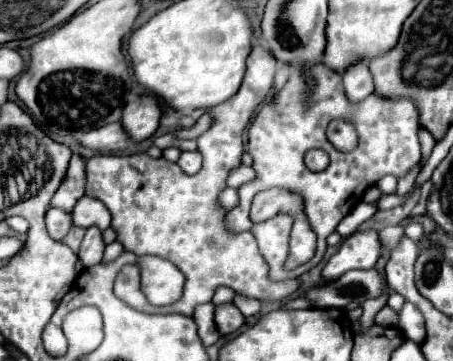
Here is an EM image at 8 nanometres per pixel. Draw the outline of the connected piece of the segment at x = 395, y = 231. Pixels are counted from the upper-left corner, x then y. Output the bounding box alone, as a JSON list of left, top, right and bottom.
[379,225,403,251]

